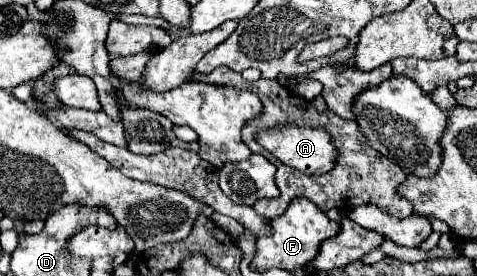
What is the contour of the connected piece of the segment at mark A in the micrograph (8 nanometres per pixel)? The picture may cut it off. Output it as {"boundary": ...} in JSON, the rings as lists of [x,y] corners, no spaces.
{"boundary":[[[287,126],[287,128],[273,128],[267,132],[257,134],[257,142],[267,148],[273,156],[277,156],[281,162],[287,166],[301,170],[303,174],[325,174],[337,164],[337,148],[331,142],[331,136],[327,130],[317,130],[317,128],[297,128],[297,126]]]}

